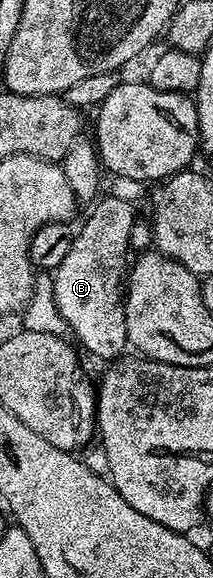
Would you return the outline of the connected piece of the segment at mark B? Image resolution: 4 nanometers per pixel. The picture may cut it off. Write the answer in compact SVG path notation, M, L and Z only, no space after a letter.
M118 196L101 197L91 207L92 212L82 226L75 231L72 247L64 256L64 260L53 271L53 296L56 306L64 318L67 327L74 330L81 344L94 356L111 362L120 358L128 346L127 318L124 293L126 290L126 275L130 258L130 232L136 223L133 206L124 198Z

